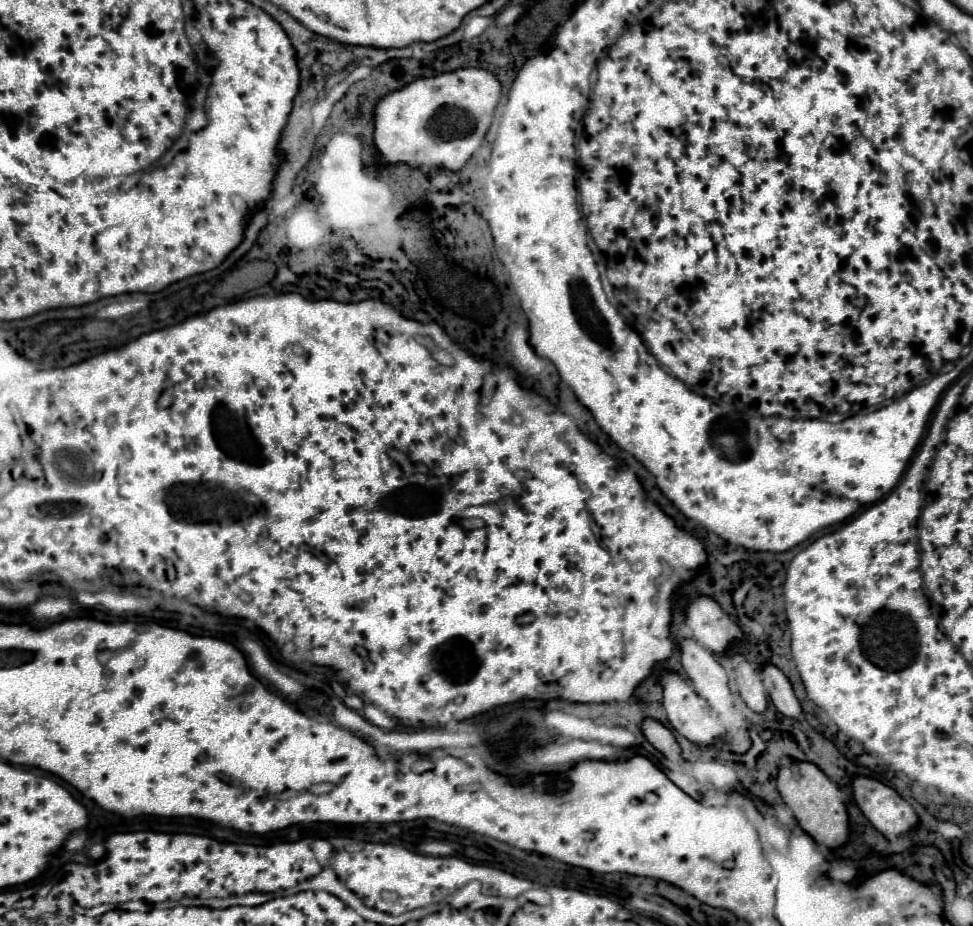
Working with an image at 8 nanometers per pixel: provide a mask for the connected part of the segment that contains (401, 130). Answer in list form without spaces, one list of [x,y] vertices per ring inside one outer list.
[[[458,69],[436,77],[420,77],[398,91],[388,93],[374,107],[374,147],[380,155],[380,165],[404,163],[414,169],[450,169],[458,171],[472,153],[482,145],[482,139],[490,127],[492,113],[500,101],[500,81],[486,69]]]

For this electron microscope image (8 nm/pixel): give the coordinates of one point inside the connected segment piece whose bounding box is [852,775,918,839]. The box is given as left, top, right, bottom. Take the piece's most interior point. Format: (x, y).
(882, 806)

